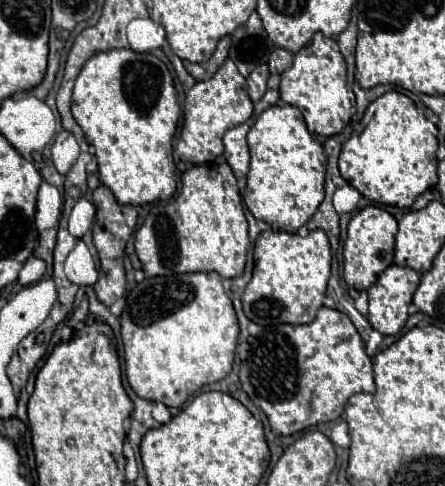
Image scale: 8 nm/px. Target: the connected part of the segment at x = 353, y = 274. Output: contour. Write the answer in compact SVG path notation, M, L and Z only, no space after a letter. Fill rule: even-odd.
M367 206L357 212L347 226L347 240L343 246L343 278L355 290L367 290L377 276L393 264L397 220L379 206Z

